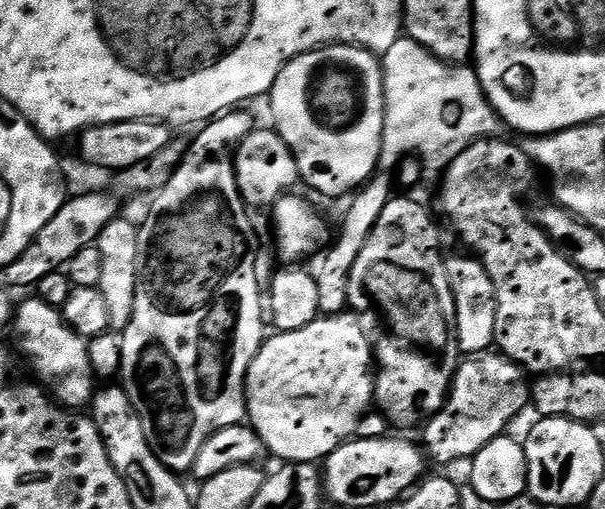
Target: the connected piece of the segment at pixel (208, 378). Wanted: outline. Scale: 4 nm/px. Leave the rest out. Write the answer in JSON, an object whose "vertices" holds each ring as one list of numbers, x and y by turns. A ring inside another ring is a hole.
{"vertices":[[242,109,225,112,223,115,206,123,196,139,192,139,183,161,176,168,174,177,166,182,164,188,156,192,152,200,152,212,148,215,144,227,139,228,140,236,140,279,136,282,136,296,134,297,134,317,130,325,123,331,120,344,122,345,122,361,120,362,119,378,122,380,124,392,130,397,138,417,142,417,142,429,146,429,146,441,150,449,171,471,177,473,191,472,194,461,206,445,206,441,215,431,221,431,227,427,234,427,245,422,248,413,246,401,246,377,250,365,256,354,260,352,260,346,264,344,266,332,266,299,260,296,260,275,256,272,256,259,252,256,252,219,250,208,240,196,237,185,235,153,240,147,241,141,255,130,256,123,248,113]]}

